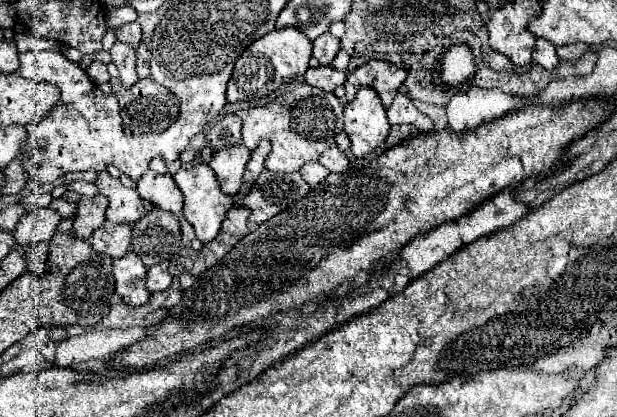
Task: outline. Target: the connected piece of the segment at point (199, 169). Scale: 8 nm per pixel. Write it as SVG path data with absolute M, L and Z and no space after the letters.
M197 164L197 166L193 166L191 170L183 170L183 168L181 168L181 170L177 170L177 172L173 174L173 180L175 180L175 184L179 186L179 190L181 190L183 196L185 196L183 216L185 216L187 222L193 226L195 236L197 236L201 242L213 240L213 238L219 234L221 222L225 220L227 210L233 206L233 198L221 192L219 182L217 182L217 178L215 178L215 172L213 172L207 164Z

